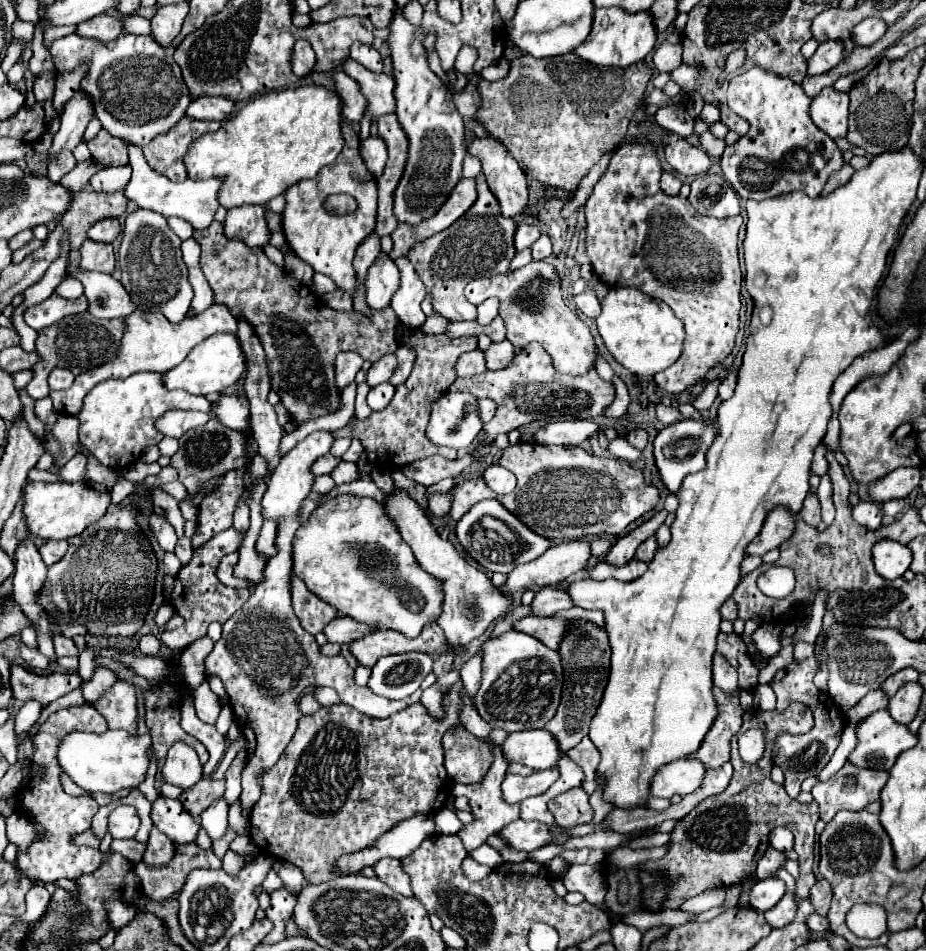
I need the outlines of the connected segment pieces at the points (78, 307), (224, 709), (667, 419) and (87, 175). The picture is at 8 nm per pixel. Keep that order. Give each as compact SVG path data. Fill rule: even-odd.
M52 294L48 300L44 300L36 306L30 306L24 312L24 320L30 328L42 330L42 328L48 328L50 324L56 324L58 320L62 320L66 316L76 316L78 312L84 312L86 308L88 308L86 298L66 300L66 298Z
M222 700L222 704L220 704L220 716L216 720L216 728L226 736L226 732L228 732L228 728L230 728L232 722L234 722L234 716L232 716L230 704L226 700Z
M658 404L658 406L656 406L656 414L658 414L658 420L664 422L664 424L672 424L672 422L682 420L682 414L680 414L678 408L674 408L674 406Z
M98 162L80 164L80 166L76 166L72 172L68 172L68 174L60 180L60 184L64 184L64 186L70 188L70 190L80 190L80 188L86 186L88 180L90 180L96 172L100 172L102 168L106 168L106 166L104 166L104 164L98 164Z

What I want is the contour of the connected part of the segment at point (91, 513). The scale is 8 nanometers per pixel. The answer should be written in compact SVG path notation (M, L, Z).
M30 482L24 488L24 516L30 528L30 534L44 540L62 540L82 534L90 524L98 522L110 506L110 488L94 482Z

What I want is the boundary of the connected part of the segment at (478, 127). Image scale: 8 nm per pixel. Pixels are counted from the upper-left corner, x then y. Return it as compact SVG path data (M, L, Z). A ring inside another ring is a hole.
M468 84L462 94L454 94L454 104L462 114L468 130L472 130L476 136L490 136L490 132L486 132L482 124L474 120L474 116L478 114L478 104L482 104L482 96L478 96L478 88L474 84Z

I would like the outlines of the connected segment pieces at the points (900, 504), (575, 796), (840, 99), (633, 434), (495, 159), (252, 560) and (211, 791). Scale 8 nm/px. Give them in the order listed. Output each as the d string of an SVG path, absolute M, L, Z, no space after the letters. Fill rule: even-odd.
M904 499L888 500L888 502L882 504L882 512L884 512L886 516L896 517L904 510L905 505L906 503Z
M576 786L570 788L556 798L548 800L548 810L554 814L556 824L566 828L566 822L590 822L592 808L588 804L588 794Z
M824 88L810 106L814 124L830 138L846 138L848 132L848 94L834 88Z
M634 428L634 430L630 430L630 432L626 434L626 440L628 440L634 448L644 450L646 444L648 444L648 434L646 434L646 430L642 430L642 428Z
M476 138L470 146L470 154L480 158L486 182L500 202L502 216L522 216L528 206L528 184L526 174L512 158L512 154L496 140L488 138Z
M258 480L256 486L250 488L252 490L252 496L250 496L250 528L246 532L246 538L242 542L242 548L240 548L240 560L236 564L236 570L234 574L240 576L240 578L248 578L252 580L254 584L258 584L262 580L262 572L264 572L264 564L266 564L266 558L260 556L254 548L256 544L256 538L260 534L260 528L262 528L262 506L260 506L260 498L266 490L266 484L264 480Z
M202 778L198 784L194 784L190 790L186 790L180 796L180 802L184 804L184 808L194 816L194 820L198 820L198 814L202 810L206 810L214 800L222 798L226 786L224 780L210 780L210 778Z

